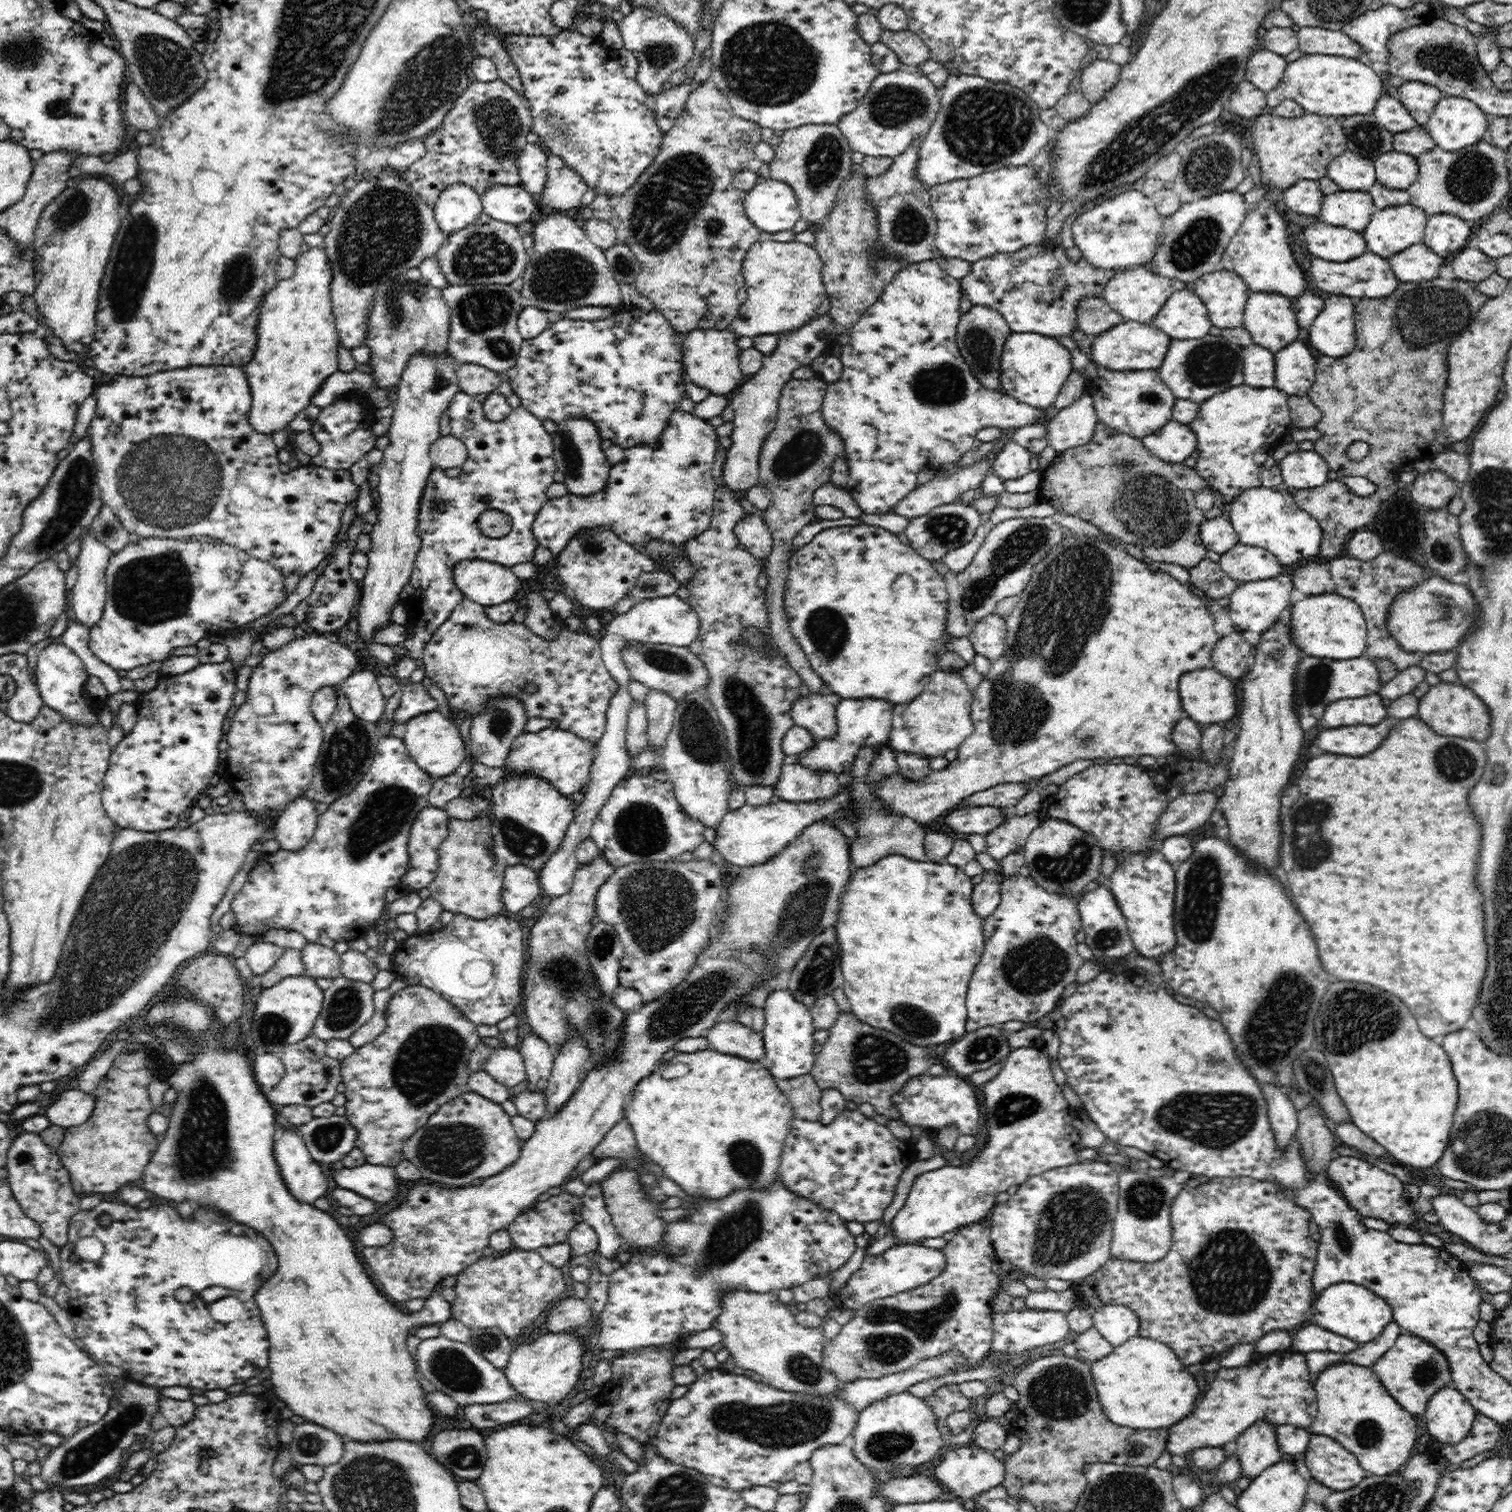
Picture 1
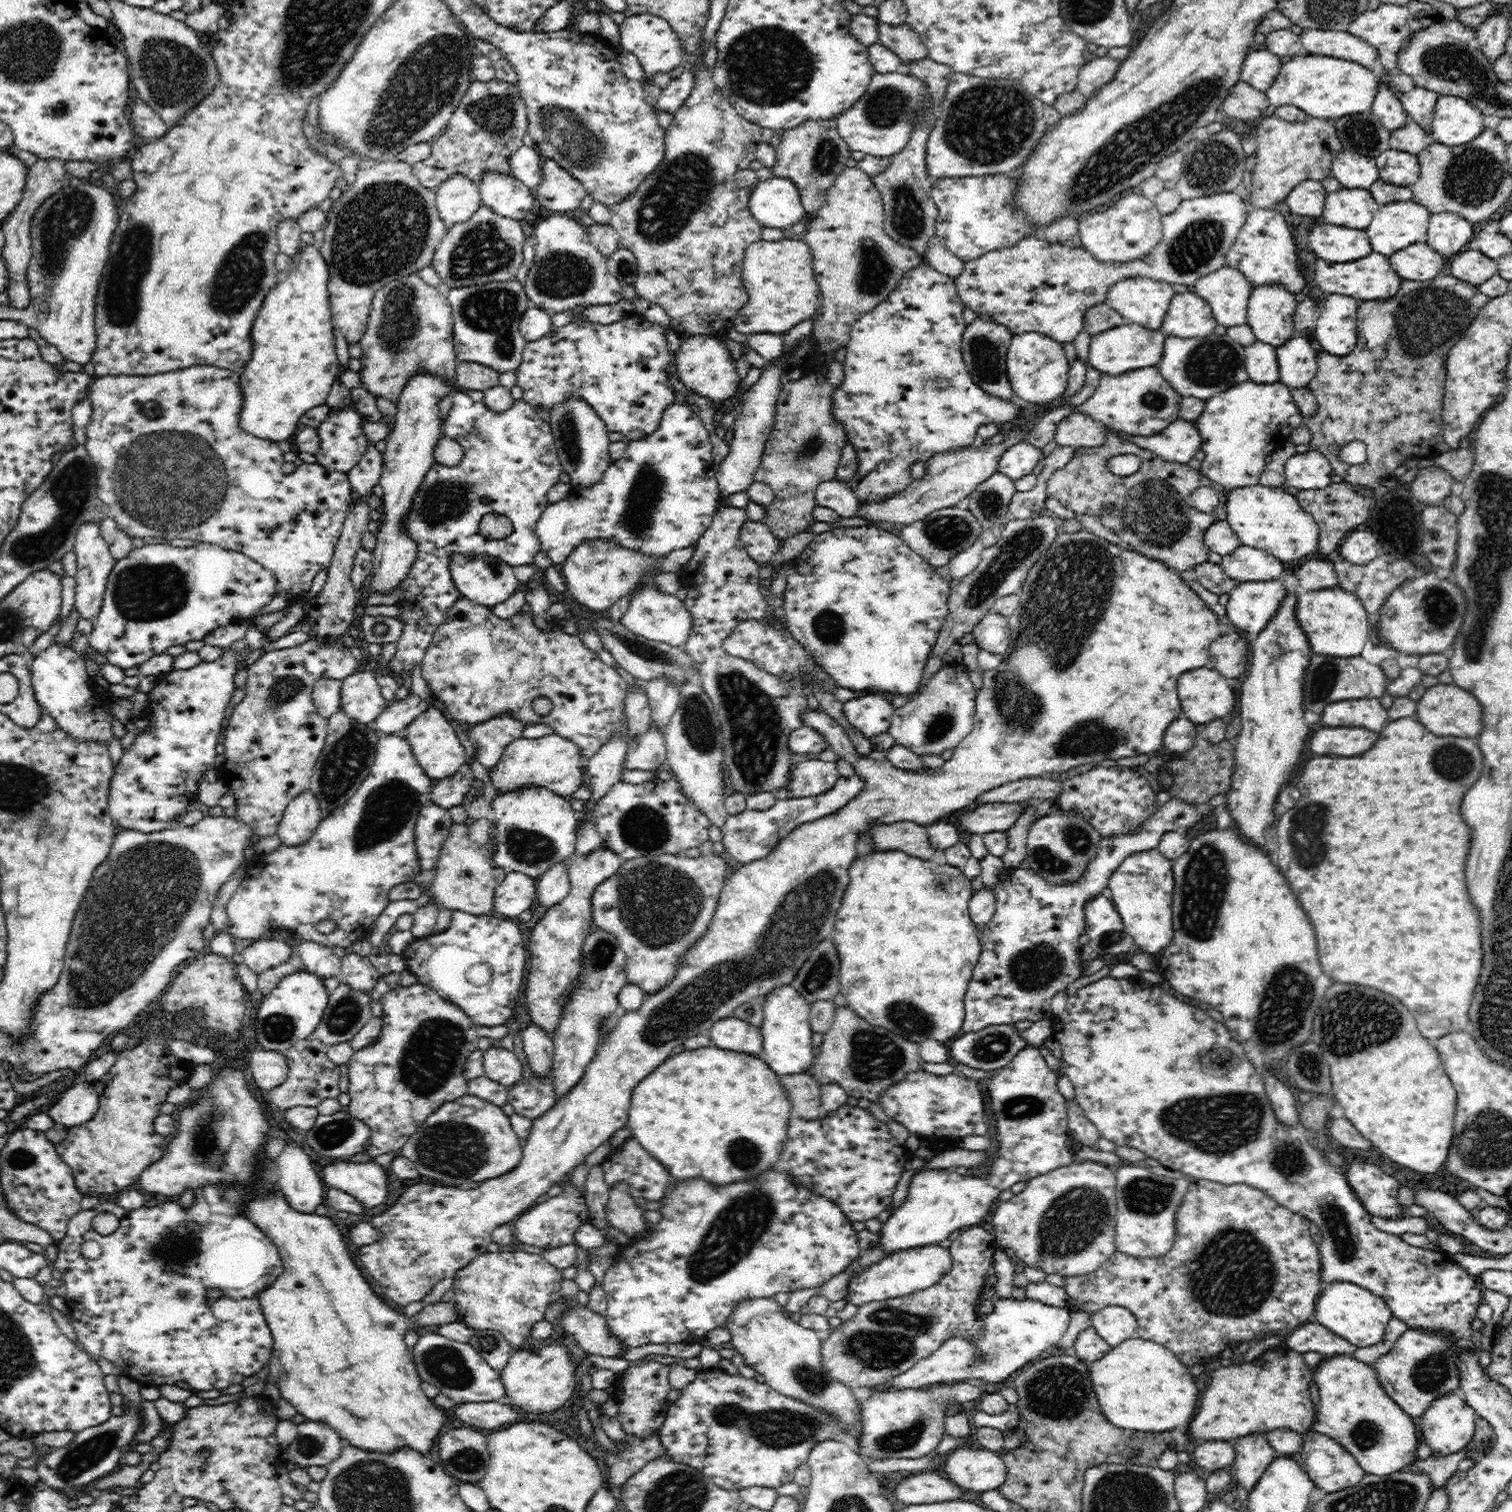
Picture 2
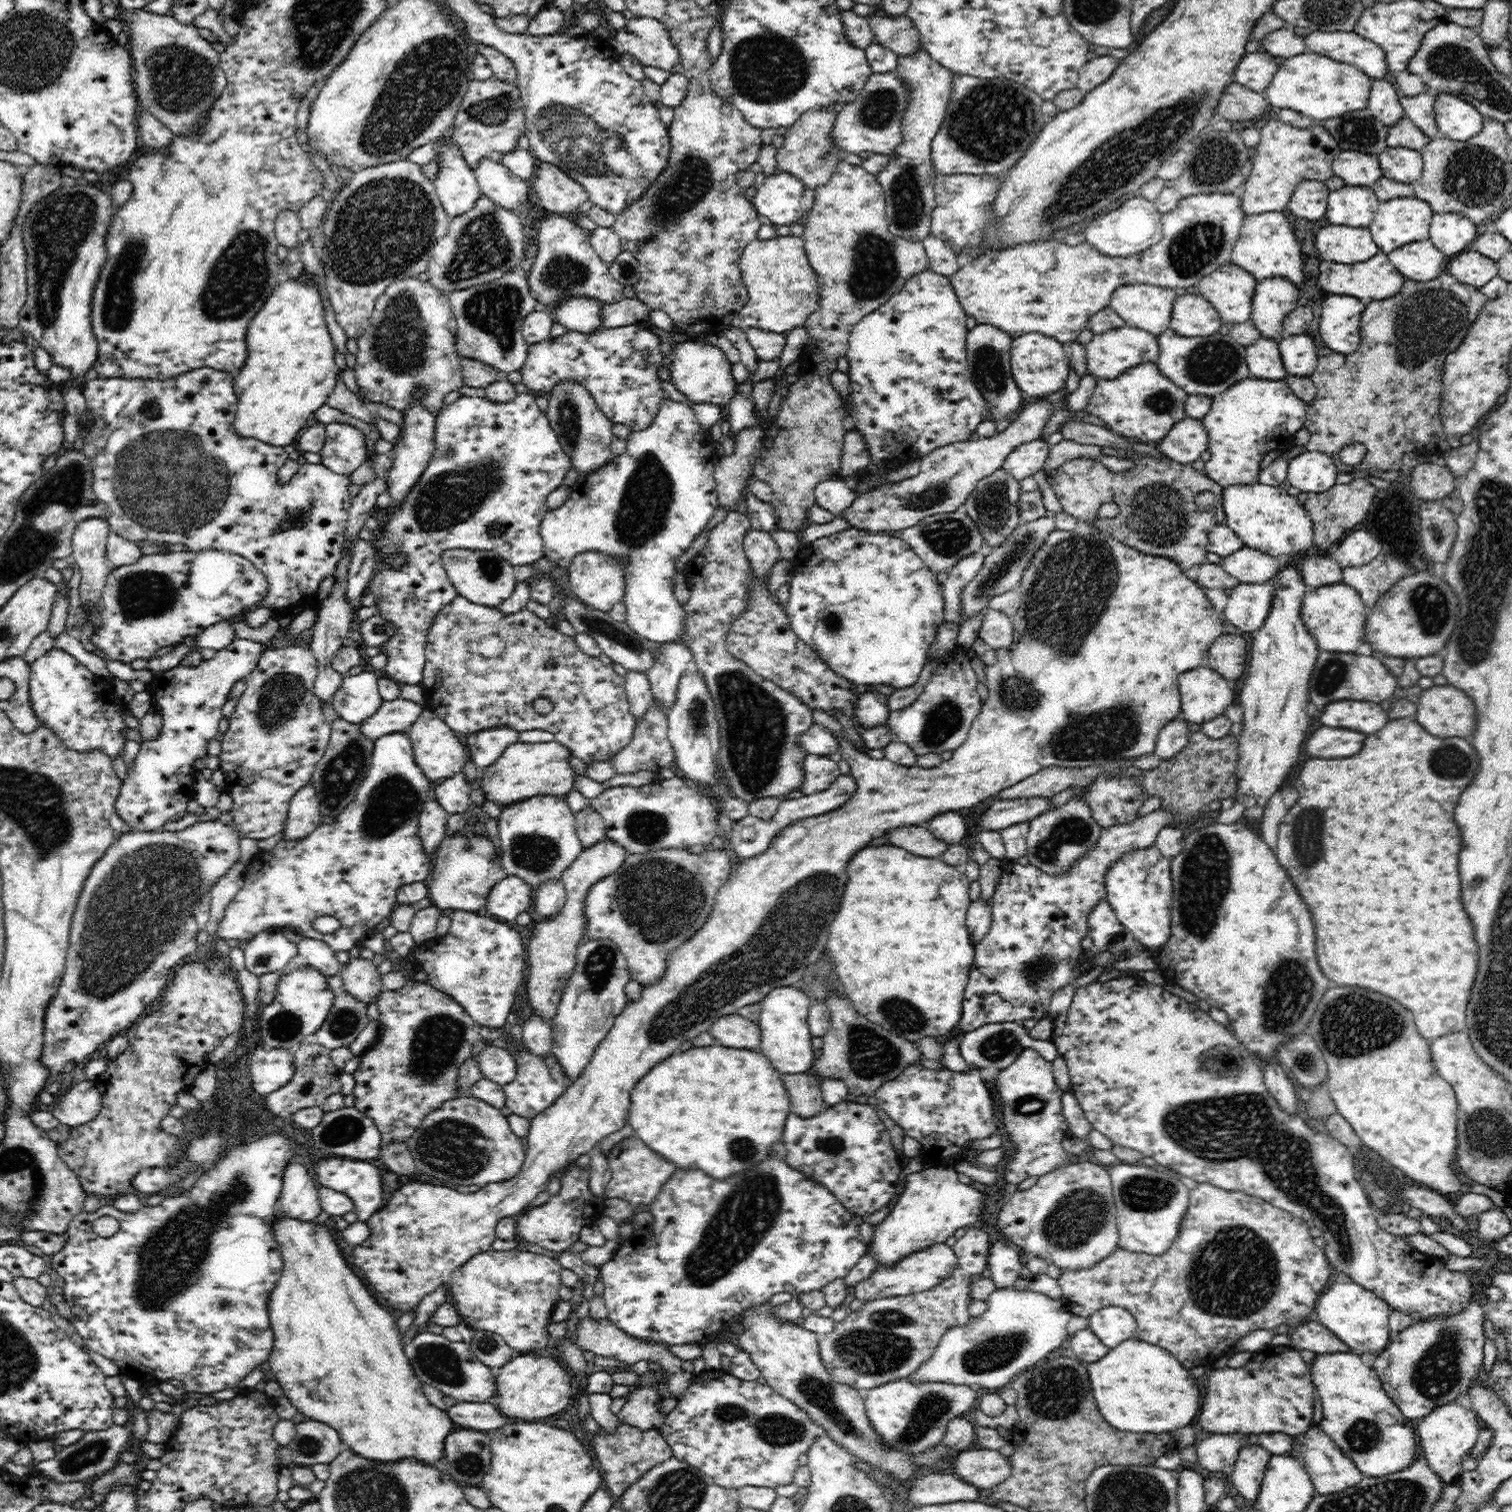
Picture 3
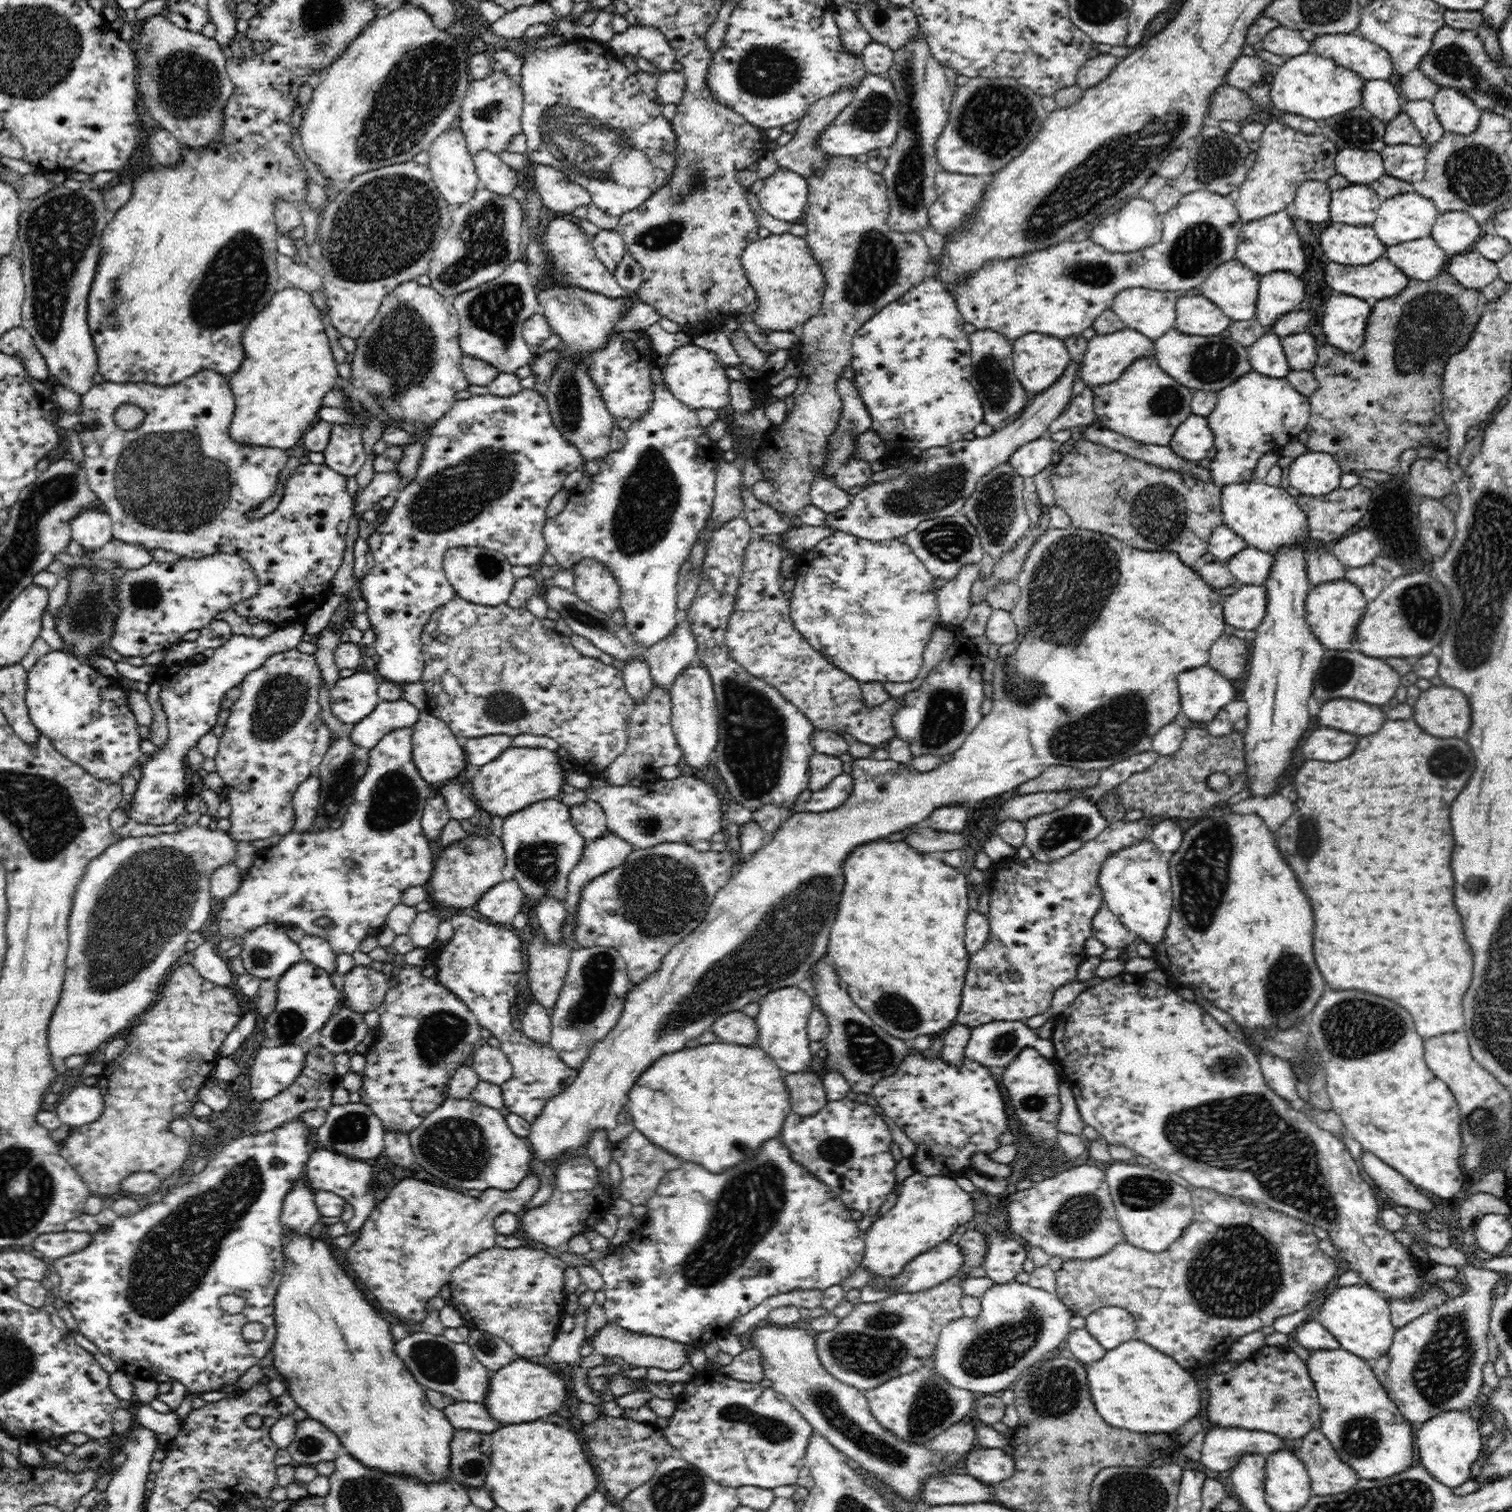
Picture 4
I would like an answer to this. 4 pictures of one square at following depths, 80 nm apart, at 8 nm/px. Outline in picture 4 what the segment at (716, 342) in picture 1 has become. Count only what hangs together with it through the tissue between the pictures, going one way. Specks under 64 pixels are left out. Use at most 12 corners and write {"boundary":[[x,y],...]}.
{"boundary":[[688,343],[661,369],[665,388],[686,407],[730,405],[726,366]]}

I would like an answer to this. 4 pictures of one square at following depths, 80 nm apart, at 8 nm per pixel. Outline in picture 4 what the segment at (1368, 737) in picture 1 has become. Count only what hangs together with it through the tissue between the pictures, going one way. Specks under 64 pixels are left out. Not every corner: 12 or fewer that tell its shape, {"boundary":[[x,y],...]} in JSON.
{"boundary":[[1318,728],[1304,740],[1306,760],[1336,762],[1354,752],[1358,738]]}

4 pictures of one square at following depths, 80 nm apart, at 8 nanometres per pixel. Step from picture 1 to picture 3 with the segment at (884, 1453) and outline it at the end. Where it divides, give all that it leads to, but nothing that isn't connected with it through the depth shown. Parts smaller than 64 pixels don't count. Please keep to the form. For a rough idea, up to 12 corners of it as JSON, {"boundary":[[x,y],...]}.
{"boundary":[[904,1377],[864,1406],[884,1444],[917,1456],[941,1442],[978,1389]]}

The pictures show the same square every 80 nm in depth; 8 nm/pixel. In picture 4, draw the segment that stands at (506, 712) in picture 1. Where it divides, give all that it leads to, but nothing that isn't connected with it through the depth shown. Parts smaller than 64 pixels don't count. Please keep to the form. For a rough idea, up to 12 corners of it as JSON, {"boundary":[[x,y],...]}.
{"boundary":[[492,734],[461,741],[470,764],[496,760],[514,737]]}

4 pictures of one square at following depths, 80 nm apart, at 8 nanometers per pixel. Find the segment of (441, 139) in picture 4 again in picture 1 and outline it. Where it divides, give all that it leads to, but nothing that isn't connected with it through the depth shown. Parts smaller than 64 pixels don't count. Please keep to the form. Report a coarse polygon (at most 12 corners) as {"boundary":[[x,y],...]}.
{"boundary":[[470,185],[441,190],[433,209],[447,238],[472,224],[483,204]]}

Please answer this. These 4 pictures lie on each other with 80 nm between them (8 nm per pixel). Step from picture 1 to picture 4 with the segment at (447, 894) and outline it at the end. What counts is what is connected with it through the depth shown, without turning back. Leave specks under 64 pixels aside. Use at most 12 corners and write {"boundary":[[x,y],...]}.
{"boundary":[[467,840],[436,852],[435,902],[474,907],[506,880],[496,842],[471,852]]}

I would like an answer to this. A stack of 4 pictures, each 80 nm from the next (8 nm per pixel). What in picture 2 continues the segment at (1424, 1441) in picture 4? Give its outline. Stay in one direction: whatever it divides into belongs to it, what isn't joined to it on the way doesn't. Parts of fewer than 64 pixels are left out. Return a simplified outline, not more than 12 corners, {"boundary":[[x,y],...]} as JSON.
{"boundary":[[1456,1392],[1420,1417],[1434,1458],[1468,1446],[1476,1411]]}

